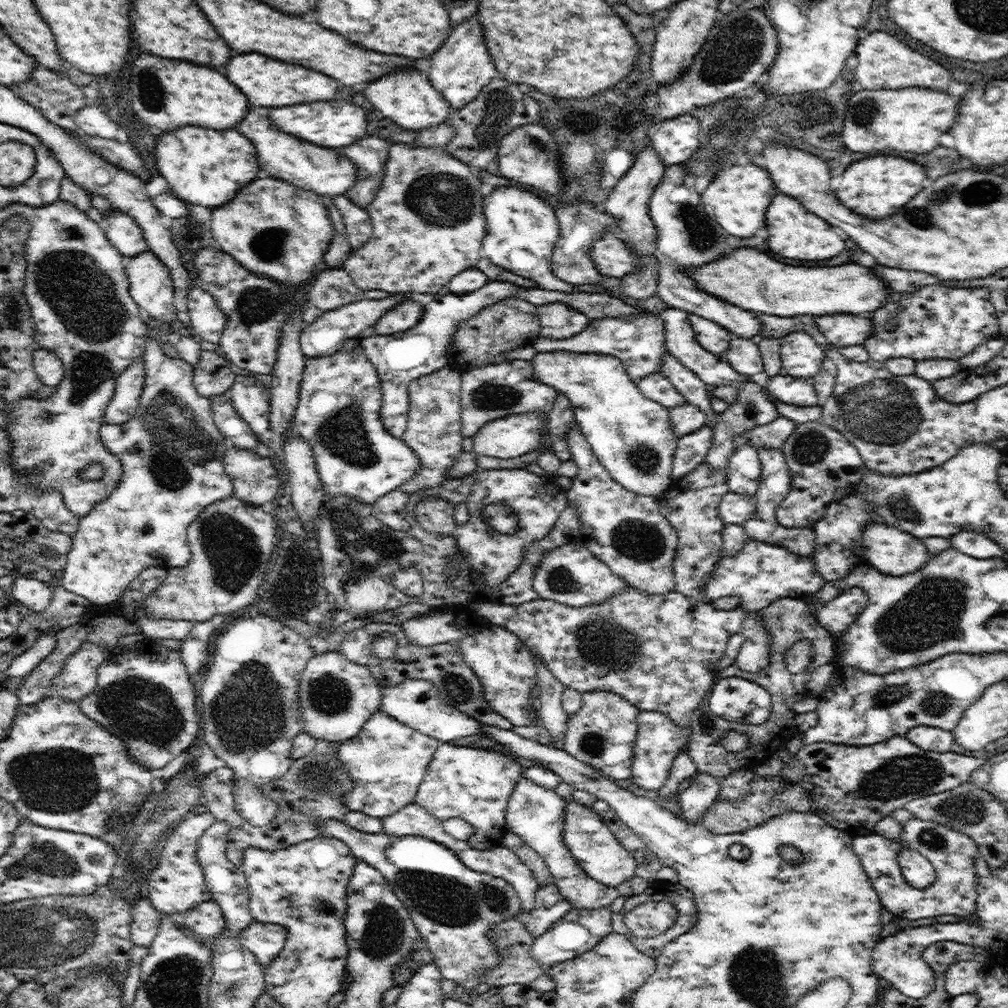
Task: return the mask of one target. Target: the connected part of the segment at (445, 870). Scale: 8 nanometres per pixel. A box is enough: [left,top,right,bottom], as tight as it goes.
[320,819,522,993]

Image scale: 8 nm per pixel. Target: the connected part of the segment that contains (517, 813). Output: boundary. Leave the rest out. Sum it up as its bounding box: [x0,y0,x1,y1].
[505,774,619,909]

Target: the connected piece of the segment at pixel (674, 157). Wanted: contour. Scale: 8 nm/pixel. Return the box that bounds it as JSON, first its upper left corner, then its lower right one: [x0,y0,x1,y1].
[650,113,702,168]

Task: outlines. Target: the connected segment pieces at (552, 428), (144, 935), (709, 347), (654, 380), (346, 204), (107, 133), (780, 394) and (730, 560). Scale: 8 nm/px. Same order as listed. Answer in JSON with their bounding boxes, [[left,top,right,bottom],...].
[[547,392,576,461],[131,897,162,949],[688,312,732,358],[636,373,686,409],[332,195,373,250],[74,105,119,139],[767,372,820,407],[705,539,825,613]]

